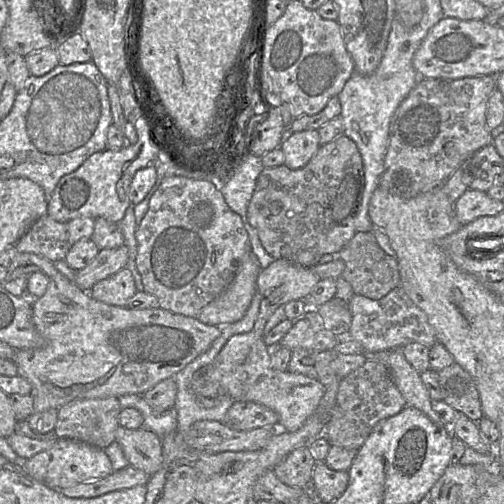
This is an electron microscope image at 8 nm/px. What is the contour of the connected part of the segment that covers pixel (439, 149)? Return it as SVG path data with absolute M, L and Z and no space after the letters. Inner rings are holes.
M474 76L455 80L420 79L407 97L399 104L391 123L384 169L379 187L387 192L411 198L441 187L445 181L470 157L493 143L494 133L486 124L488 101L497 89L496 76Z

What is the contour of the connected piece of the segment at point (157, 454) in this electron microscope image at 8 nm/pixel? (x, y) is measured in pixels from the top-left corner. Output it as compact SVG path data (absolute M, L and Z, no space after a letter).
M118 426L115 441L121 446L129 465L142 470L150 477L163 463L161 438L155 433L140 429L126 429Z

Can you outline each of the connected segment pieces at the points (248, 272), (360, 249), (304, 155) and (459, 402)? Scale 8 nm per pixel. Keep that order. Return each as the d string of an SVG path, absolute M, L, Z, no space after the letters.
M250 250L241 259L228 288L200 310L198 320L218 327L239 321L251 304L261 270L257 257Z
M373 231L355 232L348 244L337 254L345 262L342 277L351 285L353 292L373 300L386 296L394 288L400 286L400 273L396 257L388 255L378 244Z
M304 130L293 133L278 147L284 153L284 165L291 170L304 167L320 147L317 130Z
M453 363L438 371L440 400L478 423L483 418L480 395L471 375Z

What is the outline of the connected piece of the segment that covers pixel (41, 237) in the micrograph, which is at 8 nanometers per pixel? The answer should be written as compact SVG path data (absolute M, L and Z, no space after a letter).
M46 214L33 223L15 248L19 253L41 255L51 262L65 260L70 250L67 223L58 222Z

